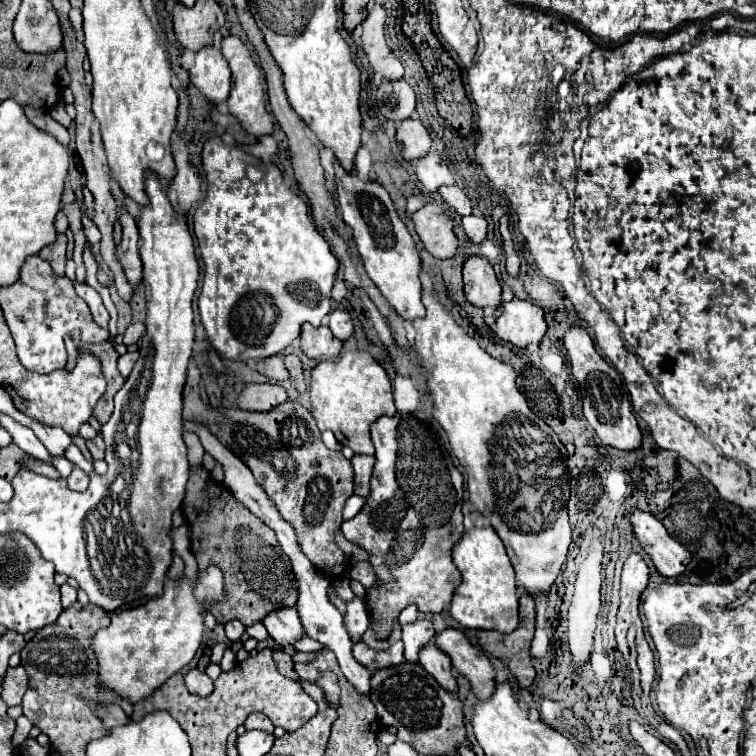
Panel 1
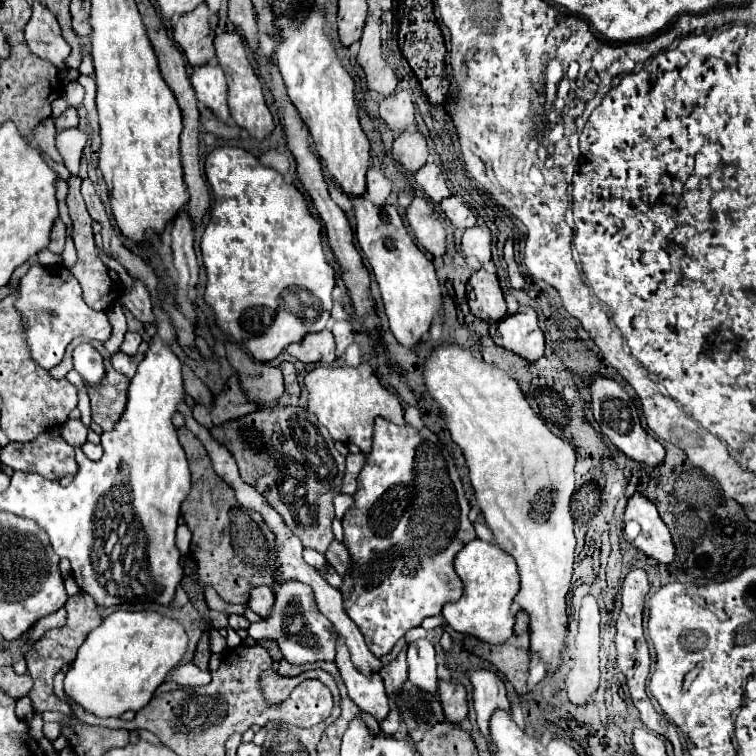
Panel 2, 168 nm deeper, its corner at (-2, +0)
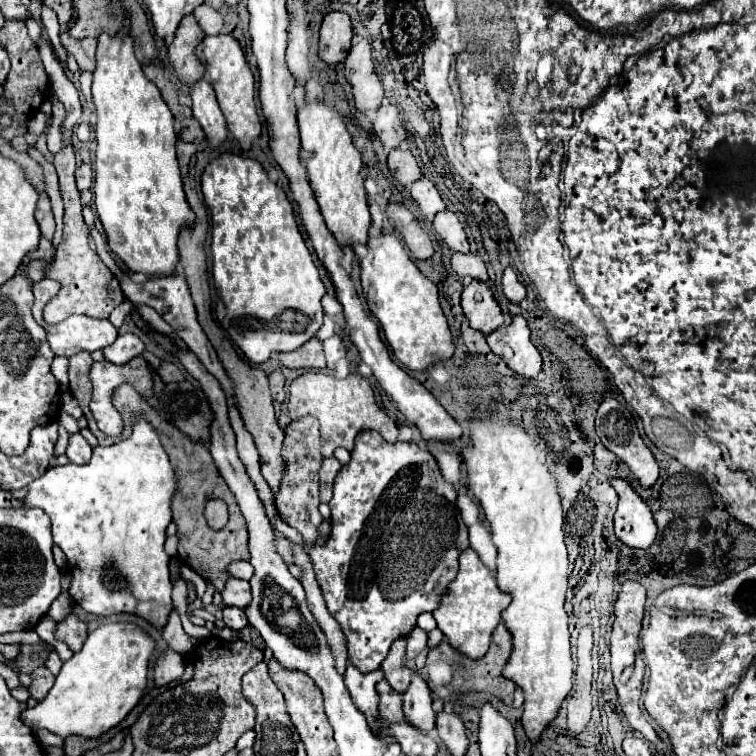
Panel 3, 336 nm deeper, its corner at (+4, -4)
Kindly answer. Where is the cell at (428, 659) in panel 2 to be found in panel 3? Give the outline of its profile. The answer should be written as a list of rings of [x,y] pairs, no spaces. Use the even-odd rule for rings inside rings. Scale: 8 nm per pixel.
[[[419,672],[413,674],[409,688],[403,692],[405,720],[425,732],[435,728],[435,712],[431,708],[431,690]]]

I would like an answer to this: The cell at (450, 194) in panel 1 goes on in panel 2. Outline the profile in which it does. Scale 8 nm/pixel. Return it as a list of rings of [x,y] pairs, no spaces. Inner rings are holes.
[[[455,196],[443,200],[439,206],[441,206],[441,210],[443,210],[445,216],[447,216],[447,220],[449,220],[453,226],[457,226],[457,228],[461,228],[461,230],[467,230],[467,228],[475,226],[475,216],[473,216],[473,214],[469,212],[469,208],[465,208]]]

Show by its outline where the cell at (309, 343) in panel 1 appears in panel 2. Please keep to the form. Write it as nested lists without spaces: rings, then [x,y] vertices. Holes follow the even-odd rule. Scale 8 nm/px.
[[[329,330],[307,334],[307,338],[303,338],[301,342],[291,344],[287,348],[287,352],[301,362],[333,364],[337,360],[337,356],[335,356],[335,338]]]

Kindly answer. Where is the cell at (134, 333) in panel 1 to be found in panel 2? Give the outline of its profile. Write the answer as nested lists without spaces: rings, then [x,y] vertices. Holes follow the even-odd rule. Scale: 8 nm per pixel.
[[[127,332],[127,334],[125,334],[125,340],[123,340],[123,344],[121,344],[121,352],[125,352],[125,354],[135,354],[137,348],[139,348],[139,344],[141,344],[141,336],[139,336],[137,332]]]

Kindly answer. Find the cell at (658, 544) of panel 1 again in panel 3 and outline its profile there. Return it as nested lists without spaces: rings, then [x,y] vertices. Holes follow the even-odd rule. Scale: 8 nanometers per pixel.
[[[615,478],[611,480],[611,486],[619,494],[619,506],[615,512],[617,538],[631,548],[647,550],[657,538],[657,524],[649,506],[625,480]]]

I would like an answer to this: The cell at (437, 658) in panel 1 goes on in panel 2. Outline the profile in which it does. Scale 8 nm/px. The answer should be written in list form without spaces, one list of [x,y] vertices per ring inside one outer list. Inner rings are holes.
[[[439,682],[439,698],[447,722],[461,724],[467,716],[467,692],[461,684]]]

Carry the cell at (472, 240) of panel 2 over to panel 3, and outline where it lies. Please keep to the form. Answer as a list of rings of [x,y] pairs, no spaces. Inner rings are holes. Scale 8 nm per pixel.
[[[467,252],[467,254],[453,254],[451,258],[453,270],[463,276],[463,278],[475,278],[481,282],[487,282],[487,268],[483,258],[477,252]]]

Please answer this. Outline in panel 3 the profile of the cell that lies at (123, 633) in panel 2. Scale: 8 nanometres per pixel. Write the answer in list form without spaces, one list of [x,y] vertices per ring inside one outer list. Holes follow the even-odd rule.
[[[109,622],[99,626],[87,636],[83,648],[63,664],[43,702],[25,710],[21,720],[33,730],[47,728],[61,738],[69,734],[85,738],[101,736],[141,702],[155,646],[155,640],[133,622]]]

